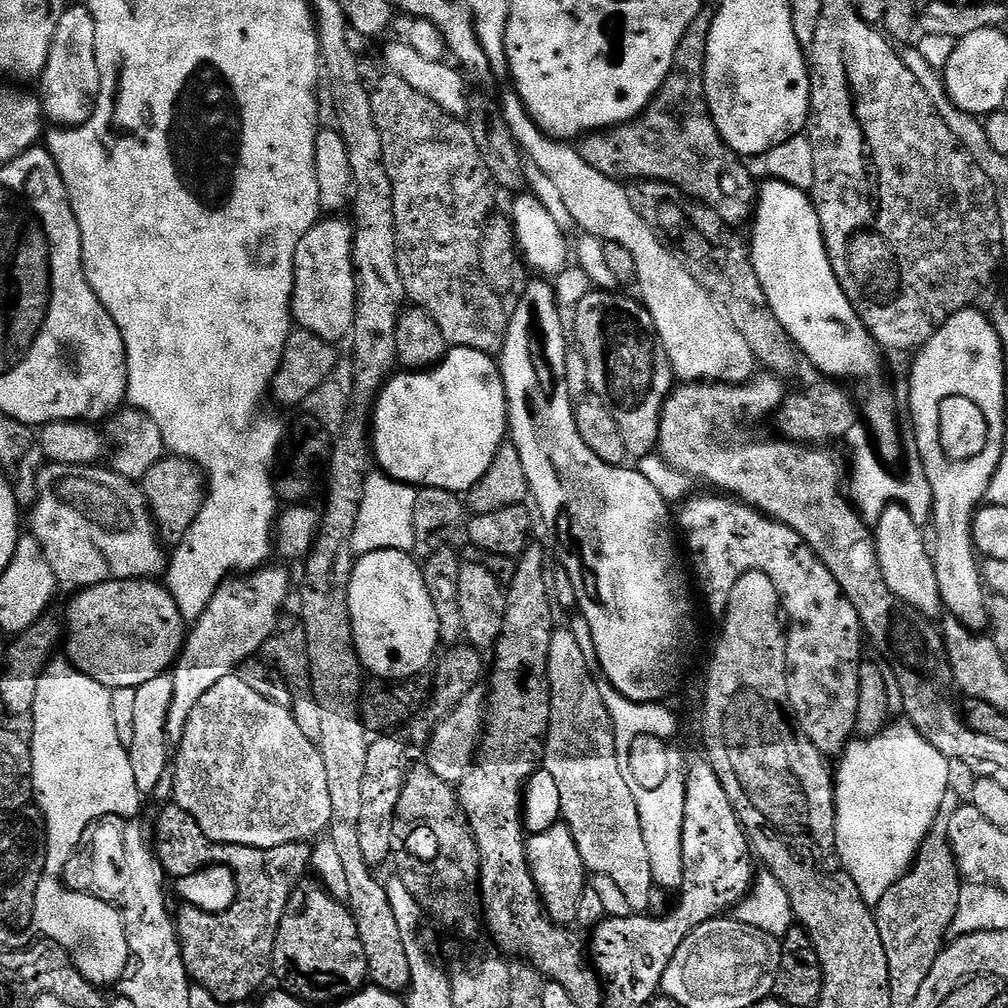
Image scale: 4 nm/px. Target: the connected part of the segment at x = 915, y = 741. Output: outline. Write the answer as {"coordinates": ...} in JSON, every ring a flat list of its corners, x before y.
{"coordinates":[[911,722,903,723,889,723,878,736,853,739,839,757,840,765,834,768,836,852,840,855,840,865,850,874,870,906,880,903,883,895,912,867,920,844,934,826,942,800,950,795,948,779,954,771,953,765,926,742]]}

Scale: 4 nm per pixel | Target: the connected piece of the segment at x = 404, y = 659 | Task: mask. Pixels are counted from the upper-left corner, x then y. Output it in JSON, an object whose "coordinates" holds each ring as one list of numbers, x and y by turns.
{"coordinates":[[378,550,357,559,350,582,350,622,361,665,371,675,373,672,384,680,408,680,428,667,429,671,437,659,436,648,441,647,438,614,415,555]]}

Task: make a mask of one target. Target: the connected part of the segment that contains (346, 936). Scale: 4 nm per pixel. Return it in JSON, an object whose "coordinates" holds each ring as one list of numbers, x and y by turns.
{"coordinates":[[315,878,301,880,290,894,274,942,272,976,280,983,277,985,283,991,288,992,294,998,303,1000,308,1006,312,1006,312,1004,339,1005,341,1000,355,996,361,988,369,983,366,950,362,950,362,938,358,934,358,926,354,922,352,911,348,909,347,903,332,897]]}

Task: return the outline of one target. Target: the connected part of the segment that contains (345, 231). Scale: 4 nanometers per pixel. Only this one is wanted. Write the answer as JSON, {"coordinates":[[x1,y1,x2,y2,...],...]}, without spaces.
{"coordinates":[[344,218,321,219,298,242,296,285,292,288,292,318,299,327,339,345,352,336,356,317,356,271,352,265,353,225]]}

